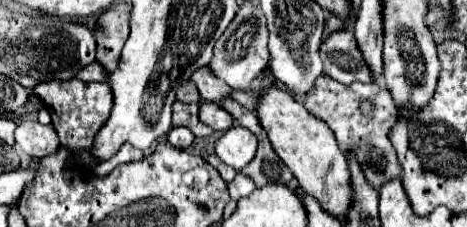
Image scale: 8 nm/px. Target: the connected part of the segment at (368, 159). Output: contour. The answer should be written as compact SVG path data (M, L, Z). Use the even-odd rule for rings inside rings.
M323 73L317 77L311 93L307 93L305 107L309 113L323 119L331 127L343 153L355 151L359 167L363 169L363 175L367 177L367 183L375 185L375 189L381 189L387 181L401 177L403 171L397 161L395 149L389 141L389 133L395 127L395 121L399 119L399 111L391 99L391 95L387 93L383 81L377 81L373 85L365 85L359 81L355 81L351 85L343 85ZM363 99L371 101L371 105L375 105L373 113L381 113L381 117L363 117L361 109L359 109Z

